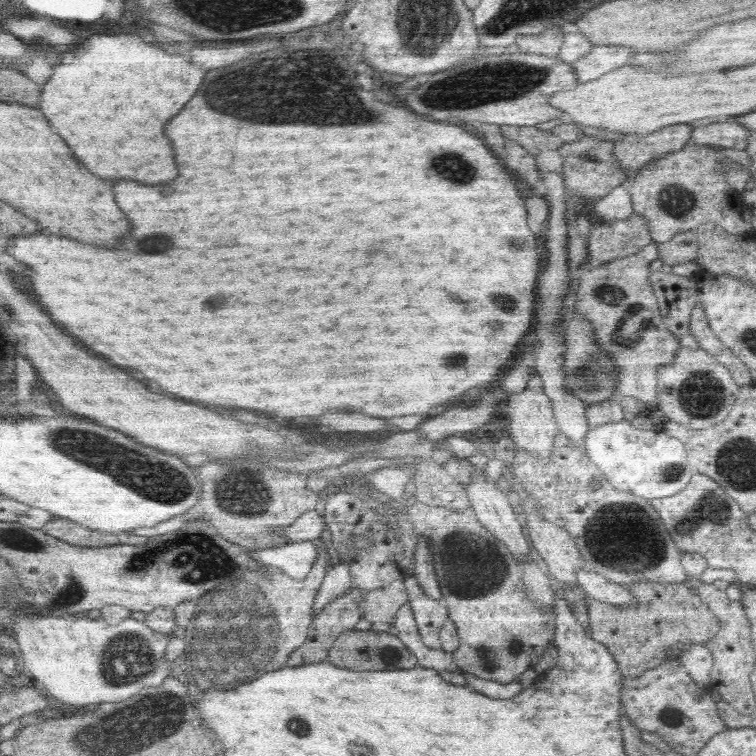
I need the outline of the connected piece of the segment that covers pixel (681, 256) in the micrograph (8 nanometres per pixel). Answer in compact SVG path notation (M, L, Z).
M693 230L678 232L672 240L657 243L657 249L658 258L671 267L675 264L692 262L698 254L697 234Z

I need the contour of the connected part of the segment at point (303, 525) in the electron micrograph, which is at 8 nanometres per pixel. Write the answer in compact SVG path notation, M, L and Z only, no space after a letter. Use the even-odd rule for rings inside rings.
M321 509L307 510L290 526L276 527L273 532L281 534L285 542L302 542L320 538L322 531L327 528Z

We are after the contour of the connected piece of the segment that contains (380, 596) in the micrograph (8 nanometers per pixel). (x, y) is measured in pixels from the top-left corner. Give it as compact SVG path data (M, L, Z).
M396 578L386 588L378 588L367 592L359 606L362 607L362 619L375 622L386 621L394 625L395 614L407 600L407 588L403 579Z

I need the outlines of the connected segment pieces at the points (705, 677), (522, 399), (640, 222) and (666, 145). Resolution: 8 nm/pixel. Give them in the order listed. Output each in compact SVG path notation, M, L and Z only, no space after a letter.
M705 644L688 645L684 652L679 654L679 661L686 666L688 674L693 681L702 688L708 688L710 684L710 671L714 659L713 653Z
M525 388L520 394L511 393L508 399L507 413L505 418L508 421L508 434L512 434L516 446L520 451L530 451L534 455L547 461L554 444L554 438L558 434L556 428L556 418L554 418L554 410L552 410L552 402L543 391L534 392L530 388Z
M634 214L616 221L602 220L592 227L587 242L589 257L580 270L589 271L617 258L636 254L652 242L647 220L643 216Z
M676 124L676 126L666 126L650 136L624 136L619 141L613 142L608 148L610 150L610 158L616 165L627 175L627 180L634 178L641 169L650 165L653 161L664 157L665 155L679 152L684 145L687 145L691 140L692 130L690 124Z

